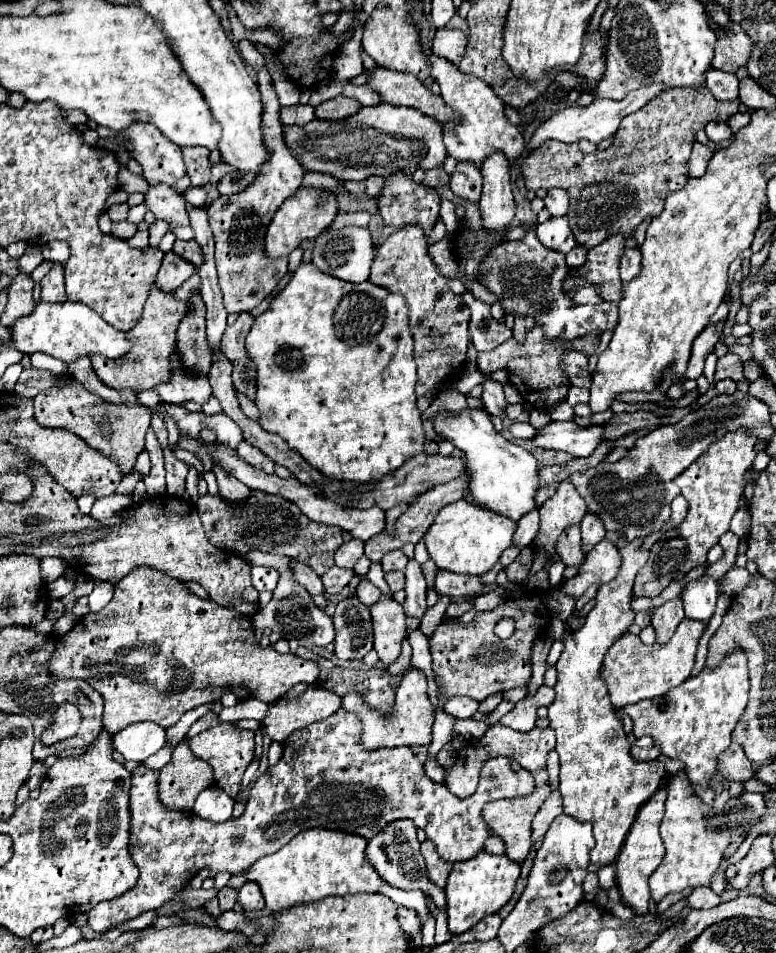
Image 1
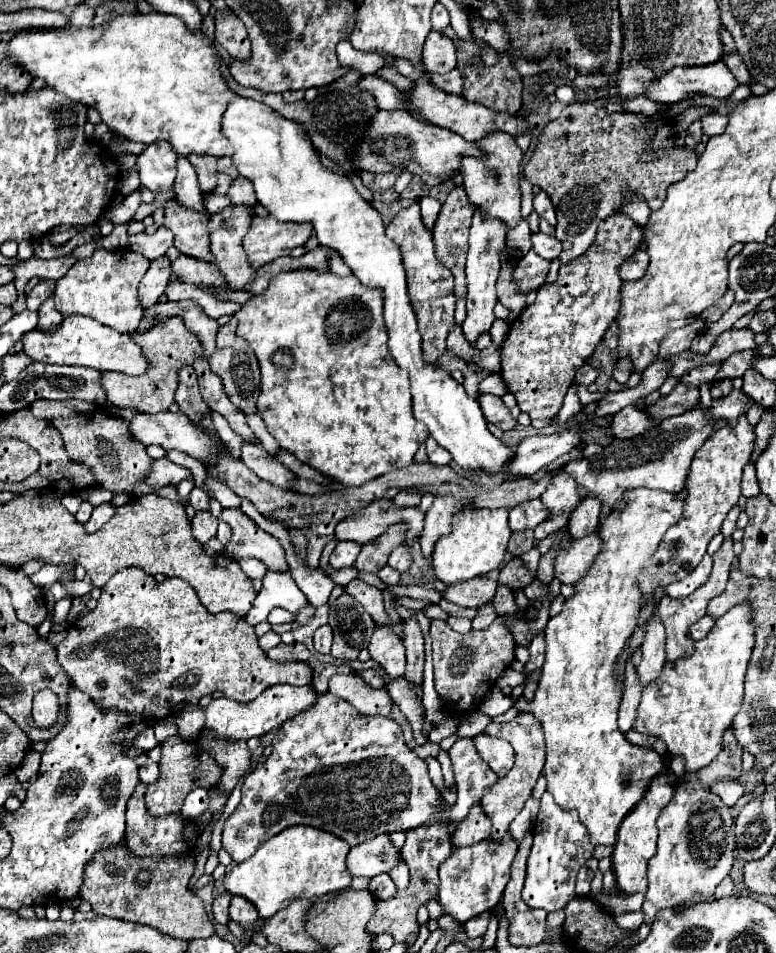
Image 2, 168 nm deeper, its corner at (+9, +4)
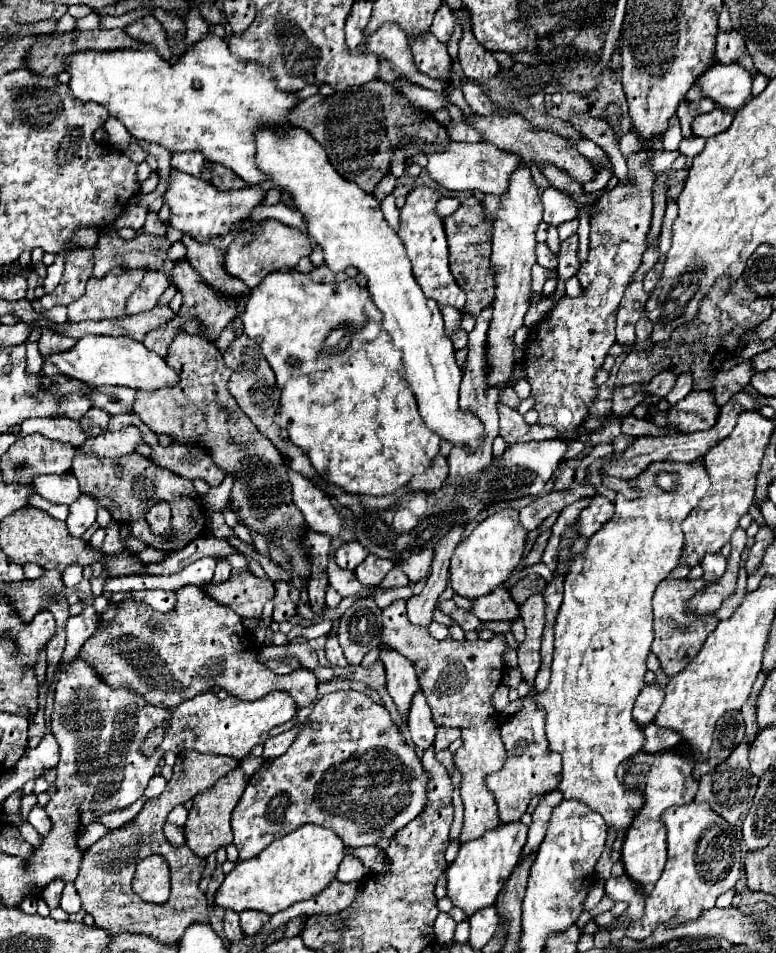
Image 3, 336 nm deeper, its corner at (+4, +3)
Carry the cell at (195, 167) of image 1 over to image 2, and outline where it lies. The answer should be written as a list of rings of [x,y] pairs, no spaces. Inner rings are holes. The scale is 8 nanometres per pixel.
[[[188,155],[190,163],[194,165],[196,173],[198,173],[198,183],[200,183],[200,189],[206,193],[206,191],[212,191],[218,183],[218,167],[216,167],[216,157],[208,157],[208,155]]]

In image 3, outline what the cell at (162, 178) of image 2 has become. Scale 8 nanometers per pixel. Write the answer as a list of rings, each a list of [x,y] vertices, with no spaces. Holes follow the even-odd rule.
[[[171,166],[163,200],[169,204],[169,210],[171,210],[171,218],[169,218],[171,226],[185,234],[191,234],[193,238],[199,238],[199,242],[201,242],[201,240],[209,240],[213,236],[227,234],[243,220],[251,220],[249,212],[253,206],[257,206],[263,200],[263,196],[265,196],[265,192],[257,186],[249,186],[245,190],[223,192],[223,190],[215,188],[211,182],[187,176]]]

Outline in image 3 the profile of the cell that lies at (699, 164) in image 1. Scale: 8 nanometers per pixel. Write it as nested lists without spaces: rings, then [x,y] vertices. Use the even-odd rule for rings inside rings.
[[[695,86],[689,88],[689,92],[679,102],[679,108],[677,108],[677,116],[681,118],[681,130],[683,130],[683,138],[685,140],[695,138],[695,134],[691,130],[691,124],[693,124],[691,120],[695,120],[701,114],[709,114],[713,108],[715,108],[715,102],[709,100],[709,98],[705,98],[699,92],[699,88],[695,88]]]

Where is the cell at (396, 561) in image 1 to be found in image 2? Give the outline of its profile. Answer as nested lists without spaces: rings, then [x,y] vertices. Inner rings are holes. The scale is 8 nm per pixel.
[[[404,545],[396,547],[396,549],[392,551],[392,555],[390,555],[387,561],[387,565],[399,571],[400,573],[408,570],[411,563],[412,553],[410,553],[410,549],[408,549],[408,547],[404,547]]]

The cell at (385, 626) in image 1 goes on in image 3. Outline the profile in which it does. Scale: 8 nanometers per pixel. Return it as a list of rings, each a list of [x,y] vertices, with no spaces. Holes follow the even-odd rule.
[[[381,648],[379,658],[387,670],[387,692],[395,700],[399,712],[403,716],[407,716],[411,696],[415,694],[415,690],[419,686],[413,662],[391,648]]]

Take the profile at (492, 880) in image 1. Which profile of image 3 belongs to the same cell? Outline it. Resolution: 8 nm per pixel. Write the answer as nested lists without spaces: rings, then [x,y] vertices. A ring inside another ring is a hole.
[[[521,822],[499,824],[495,832],[487,832],[479,840],[471,840],[471,844],[461,844],[457,858],[447,868],[447,898],[453,906],[461,908],[467,918],[471,918],[477,910],[493,906],[497,894],[505,886],[507,878],[515,870],[519,862],[519,852],[527,840],[527,826]]]

